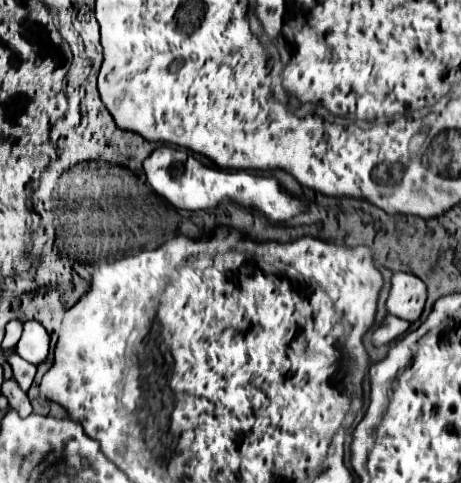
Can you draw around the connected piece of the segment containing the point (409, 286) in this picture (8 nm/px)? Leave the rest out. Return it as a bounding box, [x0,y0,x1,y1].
[386,272,426,322]

